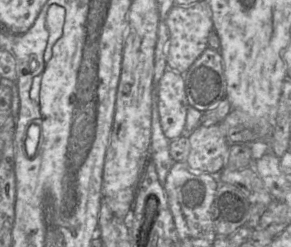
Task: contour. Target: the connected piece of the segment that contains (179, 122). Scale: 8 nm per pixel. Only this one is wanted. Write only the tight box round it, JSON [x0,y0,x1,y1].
[158,69,188,140]

